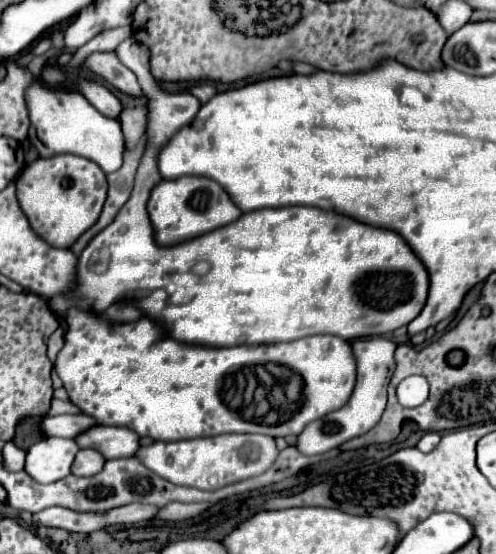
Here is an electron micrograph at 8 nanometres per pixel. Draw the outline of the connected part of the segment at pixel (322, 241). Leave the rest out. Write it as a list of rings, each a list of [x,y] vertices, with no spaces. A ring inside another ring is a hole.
[[[132,36],[116,48],[116,54],[126,68],[132,68],[142,94],[148,98],[146,148],[140,158],[130,200],[118,212],[116,220],[90,240],[90,244],[78,258],[78,280],[82,280],[82,294],[78,294],[76,306],[104,312],[110,304],[128,294],[133,300],[137,292],[137,307],[142,312],[146,310],[146,316],[160,316],[162,308],[162,318],[158,318],[156,322],[160,322],[172,338],[188,344],[216,348],[290,342],[312,334],[334,334],[344,340],[384,336],[400,326],[406,326],[416,318],[416,314],[420,314],[428,298],[430,282],[426,266],[420,262],[420,258],[416,258],[406,240],[392,230],[374,228],[338,212],[326,212],[314,206],[256,210],[240,216],[240,220],[224,228],[216,228],[210,234],[194,238],[190,242],[182,242],[170,248],[156,246],[146,206],[136,204],[136,198],[148,198],[152,188],[162,180],[158,172],[158,152],[182,126],[194,120],[200,102],[188,92],[172,94],[162,90],[150,74],[148,46],[134,40]],[[202,260],[203,270],[198,271],[198,276],[192,274],[192,266],[202,266]]]

